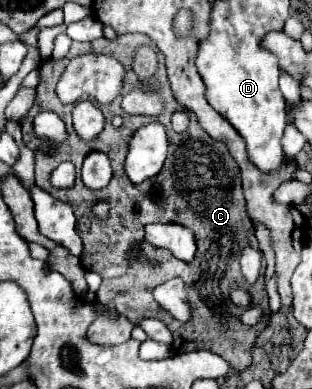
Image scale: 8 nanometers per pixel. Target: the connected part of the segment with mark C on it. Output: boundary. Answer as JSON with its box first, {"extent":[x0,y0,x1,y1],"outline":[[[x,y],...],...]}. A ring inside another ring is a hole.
{"extent":[22,34,258,372],"outline":[[[130,34],[130,36],[118,36],[116,40],[94,40],[94,42],[74,42],[70,56],[66,56],[64,60],[46,60],[46,64],[42,66],[40,72],[40,84],[38,84],[38,98],[34,108],[28,112],[26,120],[22,122],[22,140],[24,144],[36,152],[38,158],[42,158],[42,154],[38,152],[40,146],[40,138],[34,134],[32,128],[32,120],[40,110],[54,110],[64,122],[68,122],[66,132],[68,132],[68,140],[64,144],[60,144],[56,148],[56,154],[46,158],[46,162],[36,162],[36,186],[46,190],[48,194],[52,194],[54,198],[68,202],[74,208],[76,220],[78,220],[78,232],[80,238],[84,242],[84,256],[82,256],[82,264],[86,270],[92,270],[96,274],[102,276],[102,284],[96,292],[96,300],[106,304],[110,298],[114,300],[118,312],[122,312],[128,318],[144,318],[144,316],[152,316],[162,320],[166,326],[172,326],[168,318],[168,312],[164,312],[154,300],[152,300],[152,290],[162,284],[164,280],[168,280],[168,276],[182,276],[186,282],[188,292],[192,294],[192,308],[194,308],[194,316],[188,324],[180,324],[172,334],[174,334],[174,348],[178,352],[186,352],[186,350],[198,350],[198,348],[206,348],[212,350],[216,354],[220,354],[236,372],[244,372],[250,364],[252,364],[252,346],[256,344],[258,334],[248,334],[246,326],[240,322],[232,322],[234,318],[238,318],[246,308],[236,306],[230,300],[230,286],[236,284],[244,284],[244,276],[240,272],[240,252],[246,246],[256,248],[258,242],[256,238],[250,238],[254,234],[254,224],[246,214],[246,200],[242,194],[242,182],[240,182],[240,168],[236,164],[236,160],[230,160],[230,152],[226,148],[226,144],[222,144],[220,140],[210,138],[198,124],[196,118],[192,118],[190,128],[186,134],[176,134],[170,128],[168,132],[168,140],[170,140],[170,152],[166,158],[166,164],[162,168],[160,174],[156,174],[156,178],[144,180],[142,184],[132,184],[130,178],[124,172],[124,160],[128,154],[128,142],[132,138],[132,134],[142,128],[144,124],[148,124],[154,120],[154,116],[132,116],[132,114],[124,114],[124,110],[120,108],[120,98],[112,100],[110,104],[102,106],[102,112],[108,120],[106,124],[106,132],[102,134],[102,140],[94,140],[94,144],[82,144],[82,140],[78,140],[78,136],[74,136],[72,128],[70,128],[70,108],[72,106],[62,106],[62,102],[56,96],[56,84],[60,74],[64,72],[66,64],[70,58],[78,56],[78,54],[108,54],[114,56],[118,60],[122,60],[122,64],[126,68],[132,68],[132,60],[136,54],[138,46],[154,46],[152,40],[148,36],[142,34]],[[122,114],[124,118],[124,126],[122,128],[114,128],[110,124],[110,120]],[[90,152],[102,152],[110,158],[112,168],[114,168],[114,178],[108,184],[108,188],[102,190],[88,190],[82,180],[80,180],[80,168],[84,158]],[[60,162],[72,162],[76,166],[76,182],[72,188],[54,188],[50,184],[50,174],[52,170],[60,164]],[[156,192],[162,194],[162,200],[156,202]],[[96,200],[106,200],[110,202],[110,212],[106,216],[106,222],[98,220],[92,214],[92,204]],[[152,222],[178,222],[188,226],[194,234],[196,234],[196,242],[198,242],[198,250],[196,250],[196,258],[194,262],[186,264],[178,258],[174,258],[168,250],[164,248],[154,248],[144,240],[144,226],[152,224]],[[134,248],[140,248],[140,256],[142,258],[128,258],[128,254]],[[146,258],[158,262],[160,266],[150,266],[146,264]],[[200,266],[202,266],[202,284],[200,284],[200,294],[198,290],[190,290],[190,286],[194,282],[200,280]]]}

